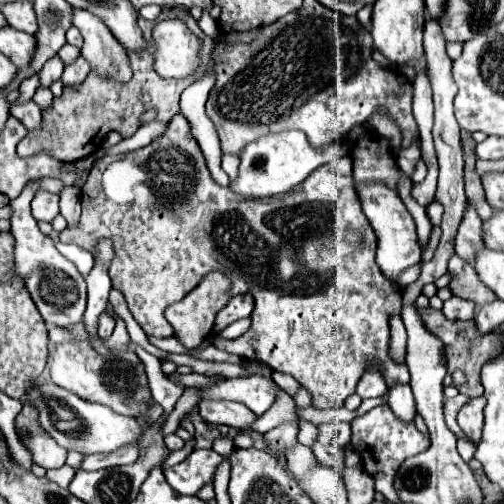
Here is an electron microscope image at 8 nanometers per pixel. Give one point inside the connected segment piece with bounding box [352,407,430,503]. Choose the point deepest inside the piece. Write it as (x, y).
(384, 442)

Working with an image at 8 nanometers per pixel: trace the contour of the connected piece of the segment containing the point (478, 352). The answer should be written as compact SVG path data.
M418 309L426 327L442 339L444 343L444 349L446 349L446 359L448 359L448 373L444 378L443 385L451 386L453 385L452 373L456 369L462 369L466 375L468 375L468 383L460 387L460 393L466 393L470 397L478 397L482 395L482 383L480 383L480 369L484 363L492 361L492 357L496 355L496 349L500 349L500 341L496 341L496 333L498 331L492 331L492 333L486 333L484 337L476 337L476 323L472 319L468 321L448 321L448 317L444 317L442 311L438 309Z

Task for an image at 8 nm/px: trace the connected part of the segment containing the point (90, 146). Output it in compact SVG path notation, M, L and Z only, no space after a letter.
M139 17L138 25L144 31L144 37L148 41L148 49L142 53L132 53L130 57L130 65L134 69L134 77L128 83L112 83L112 81L102 81L100 77L94 75L94 71L88 75L88 79L84 81L82 87L78 89L70 89L64 87L64 95L54 99L54 105L44 111L44 123L40 131L30 131L26 135L24 141L20 141L18 145L18 155L20 157L30 157L36 153L52 153L52 157L56 157L58 161L64 163L72 163L78 159L84 159L88 155L92 155L98 147L98 139L100 139L100 131L110 133L110 131L118 131L122 137L132 137L134 131L142 125L140 123L140 115L148 109L158 109L158 119L168 123L176 113L178 113L178 99L180 93L192 85L194 81L198 81L198 77L204 77L206 71L202 71L204 65L208 65L210 61L210 53L212 53L212 45L214 41L204 35L196 25L192 25L194 33L198 37L204 37L204 51L202 51L202 65L198 69L198 73L186 77L186 79L164 79L154 71L154 55L156 52L156 45L152 38L152 30L155 21L147 21Z

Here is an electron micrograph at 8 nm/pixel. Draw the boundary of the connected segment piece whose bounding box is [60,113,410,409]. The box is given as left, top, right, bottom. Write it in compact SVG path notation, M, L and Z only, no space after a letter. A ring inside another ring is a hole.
M178 113L170 123L168 123L168 129L164 135L160 135L156 141L152 141L150 145L142 147L142 149L136 149L136 151L130 151L130 153L122 153L122 155L112 155L112 157L102 157L96 161L94 169L90 171L90 177L88 181L84 183L82 187L82 217L80 217L80 225L76 229L64 229L60 233L60 241L64 243L74 243L74 245L80 245L84 249L92 249L96 245L96 241L100 237L108 237L112 239L114 243L114 261L110 265L110 279L112 279L112 285L116 289L120 289L128 301L128 307L134 315L134 319L140 323L140 327L148 333L148 335L156 335L156 337L170 337L172 335L172 325L162 317L164 315L164 309L176 301L180 301L184 295L188 295L200 281L206 273L210 271L222 271L226 273L230 279L232 279L232 295L238 295L238 293L250 293L254 299L256 299L256 309L252 311L252 327L242 335L234 340L228 340L222 336L217 335L213 345L216 345L218 349L224 349L228 353L234 353L238 357L242 357L244 361L260 361L260 363L266 363L270 369L274 371L280 371L280 373L288 373L292 375L294 379L298 379L312 395L312 405L316 409L336 409L336 407L344 407L344 401L346 397L349 397L356 391L356 383L360 381L360 377L364 375L364 371L370 367L370 365L380 365L382 367L382 375L384 375L384 381L388 387L392 387L394 383L408 383L410 381L410 373L408 373L408 367L406 365L400 365L396 361L390 359L390 327L388 327L388 317L394 315L396 311L400 311L400 293L396 291L396 287L382 275L380 267L376 265L376 235L374 235L374 229L370 227L364 211L362 211L362 205L360 205L360 199L356 195L356 189L354 189L354 181L350 177L344 177L344 175L328 175L328 165L322 165L318 167L314 173L310 173L310 177L306 181L302 181L294 191L286 193L286 195L276 195L276 197L270 197L266 201L260 201L260 199L244 199L242 195L234 193L230 187L220 187L212 181L208 169L206 169L206 163L204 163L204 157L202 157L202 151L196 143L196 139L192 137L190 133L190 123L186 121L186 117L182 113ZM320 229L356 229L360 231L360 235L364 237L364 249L360 249L360 253L354 253L352 257L344 259L344 265L338 265L334 261L334 257L328 257L328 255L320 255L322 253L322 235L320 235Z

